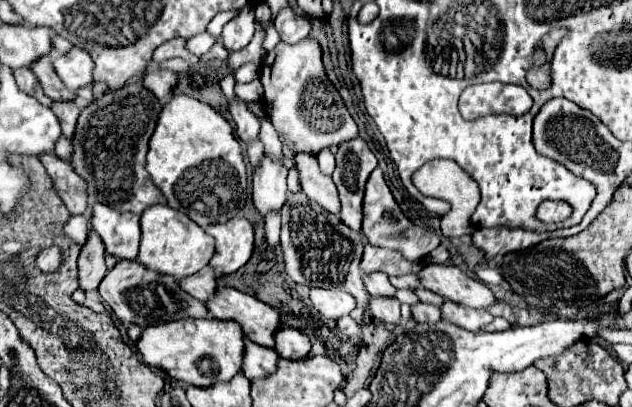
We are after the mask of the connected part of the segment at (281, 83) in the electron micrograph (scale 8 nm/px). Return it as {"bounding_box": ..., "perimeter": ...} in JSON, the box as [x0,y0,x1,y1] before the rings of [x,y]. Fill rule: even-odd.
{"bounding_box":[261,37,357,155],"perimeter":[[[307,37],[295,45],[279,43],[263,59],[261,83],[265,87],[265,111],[277,131],[291,139],[295,153],[305,151],[315,155],[323,147],[337,147],[339,143],[357,137],[355,121],[325,73],[317,39]]]}

